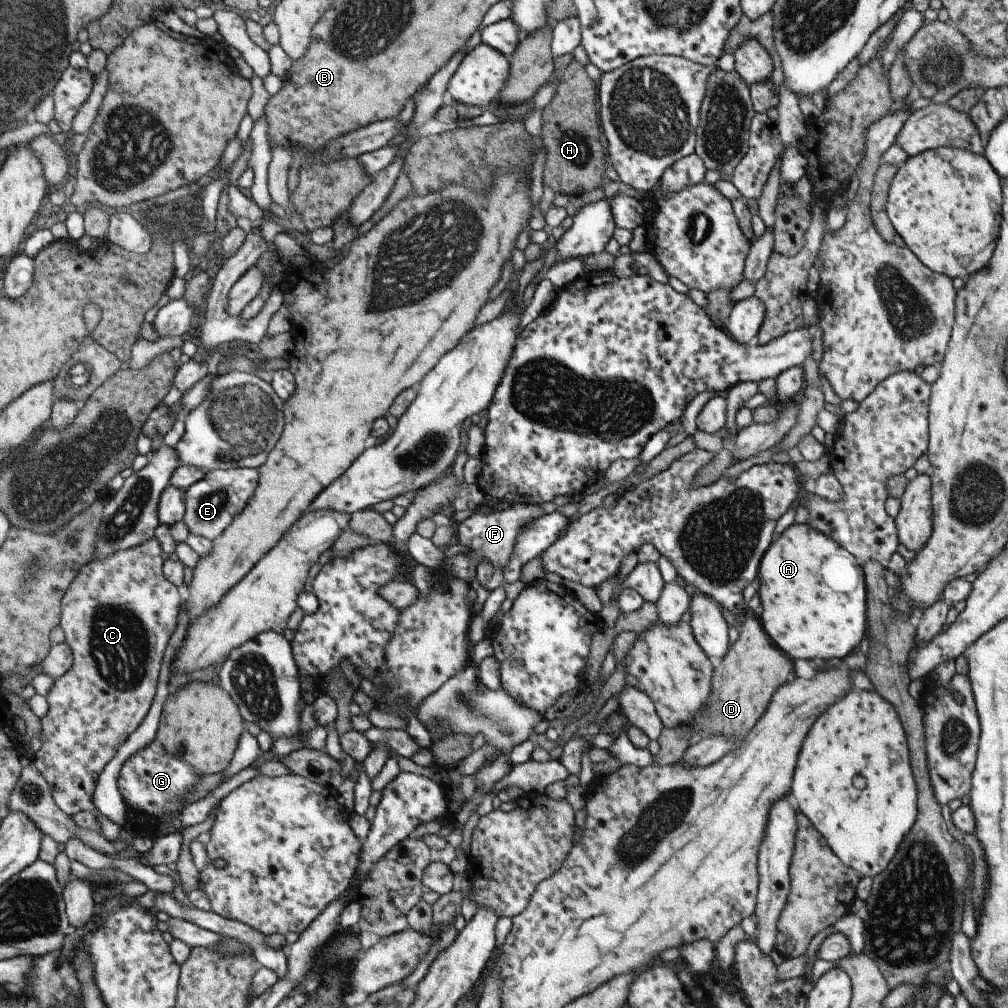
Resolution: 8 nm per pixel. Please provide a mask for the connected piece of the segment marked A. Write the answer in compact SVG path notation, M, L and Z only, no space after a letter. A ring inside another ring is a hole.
M808 523L791 524L775 536L759 560L755 579L758 585L756 594L762 608L757 618L770 640L790 660L843 658L863 640L866 590L861 565L835 540L817 532Z

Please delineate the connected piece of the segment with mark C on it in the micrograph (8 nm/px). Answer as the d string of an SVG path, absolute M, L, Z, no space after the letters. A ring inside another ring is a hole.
M151 536L141 546L113 552L111 556L95 562L89 561L73 577L60 600L58 625L63 630L65 644L73 654L73 662L69 670L53 681L44 696L48 709L40 720L41 747L31 762L47 782L53 802L67 816L73 817L79 810L95 814L99 822L97 826L109 842L117 840L119 827L95 810L91 794L103 766L139 726L151 706L167 640L175 630L177 612L182 606L177 587L163 576L162 564L159 542Z

